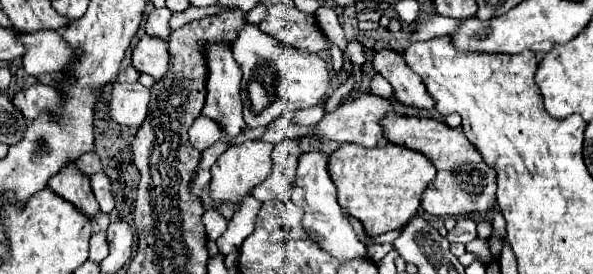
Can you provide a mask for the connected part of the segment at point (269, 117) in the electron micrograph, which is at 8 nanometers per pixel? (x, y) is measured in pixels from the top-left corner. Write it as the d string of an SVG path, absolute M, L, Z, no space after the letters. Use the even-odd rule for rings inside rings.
M255 23L243 25L231 49L243 71L241 101L243 119L249 127L269 125L283 113L315 107L327 99L329 61L325 61L321 55L309 53L305 49L291 49L281 41L275 41L275 37L269 33L263 33Z

